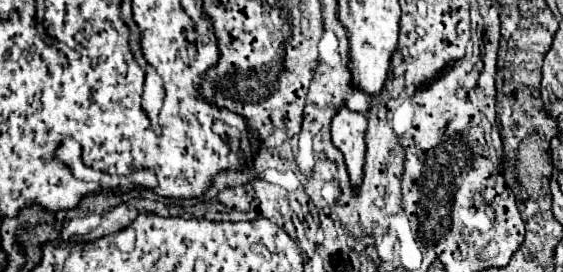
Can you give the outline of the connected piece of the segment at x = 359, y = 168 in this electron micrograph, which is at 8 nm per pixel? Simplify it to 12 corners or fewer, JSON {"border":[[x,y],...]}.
{"border":[[341,108],[331,140],[353,186],[363,180],[365,114]]}

